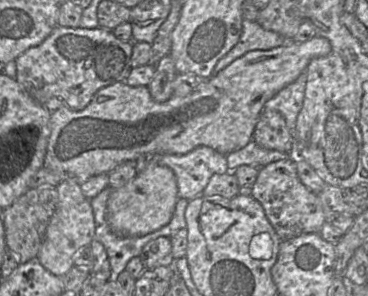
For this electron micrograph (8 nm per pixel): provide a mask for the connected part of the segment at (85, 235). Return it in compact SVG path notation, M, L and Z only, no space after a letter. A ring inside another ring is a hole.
M101 173L99 175L90 177L81 185L75 180L64 180L61 181L57 187L55 187L58 191L58 202L56 210L46 228L44 239L37 255L37 258L39 259L42 266L52 274L59 277L63 277L65 274L67 274L70 269L75 266L74 261L77 253L85 246L89 246L92 240L95 238L95 221L90 200L96 197L108 186L109 173Z

